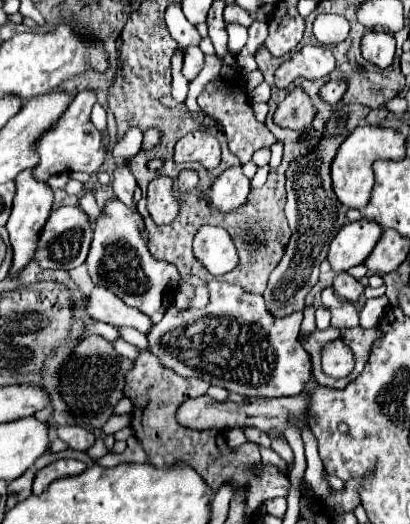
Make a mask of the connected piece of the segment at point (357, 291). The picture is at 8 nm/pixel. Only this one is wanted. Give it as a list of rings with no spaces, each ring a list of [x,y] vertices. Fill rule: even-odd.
[[[341,272],[333,280],[333,290],[335,290],[335,294],[339,294],[339,298],[343,298],[347,302],[357,302],[361,298],[365,286],[359,280],[355,280],[353,276],[349,276],[347,272]]]

